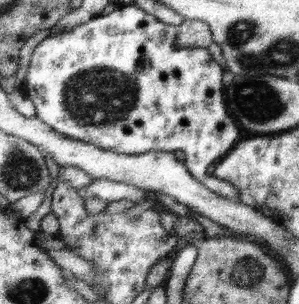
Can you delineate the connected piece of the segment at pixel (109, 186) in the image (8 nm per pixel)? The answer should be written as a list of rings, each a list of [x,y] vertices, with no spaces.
[[[103,178],[93,180],[93,182],[85,188],[80,189],[83,202],[89,197],[97,197],[101,200],[107,200],[109,203],[120,200],[133,200],[135,202],[145,199],[150,192],[131,186],[127,183],[119,183]]]

